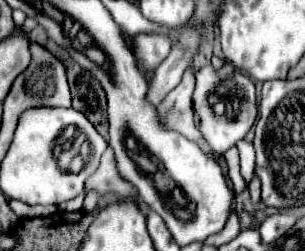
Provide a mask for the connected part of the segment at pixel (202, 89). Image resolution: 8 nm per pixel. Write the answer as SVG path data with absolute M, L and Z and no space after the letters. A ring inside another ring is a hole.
M226 63L218 73L214 73L210 65L196 71L196 89L192 95L192 107L194 107L194 121L198 121L196 127L200 129L204 139L210 143L210 147L218 153L224 153L226 149L234 147L234 143L238 139L244 139L256 121L256 115L258 115L254 83L250 81L250 77L240 73L230 63ZM216 101L226 103L226 113L218 115L214 111Z

